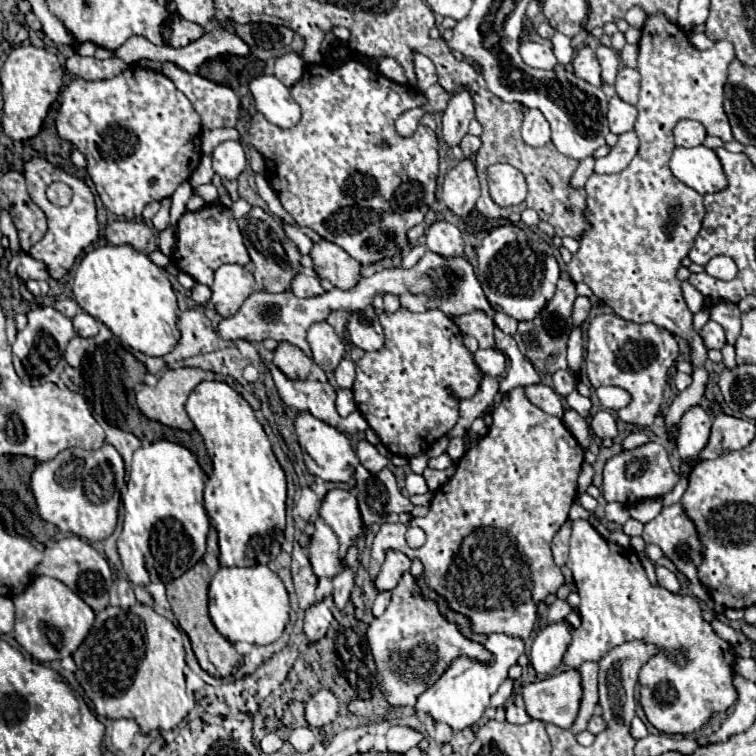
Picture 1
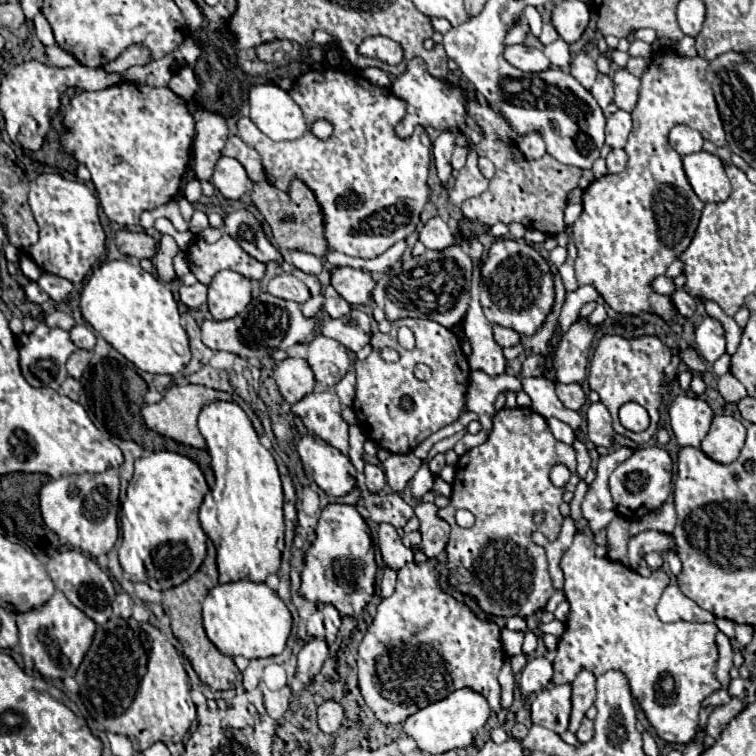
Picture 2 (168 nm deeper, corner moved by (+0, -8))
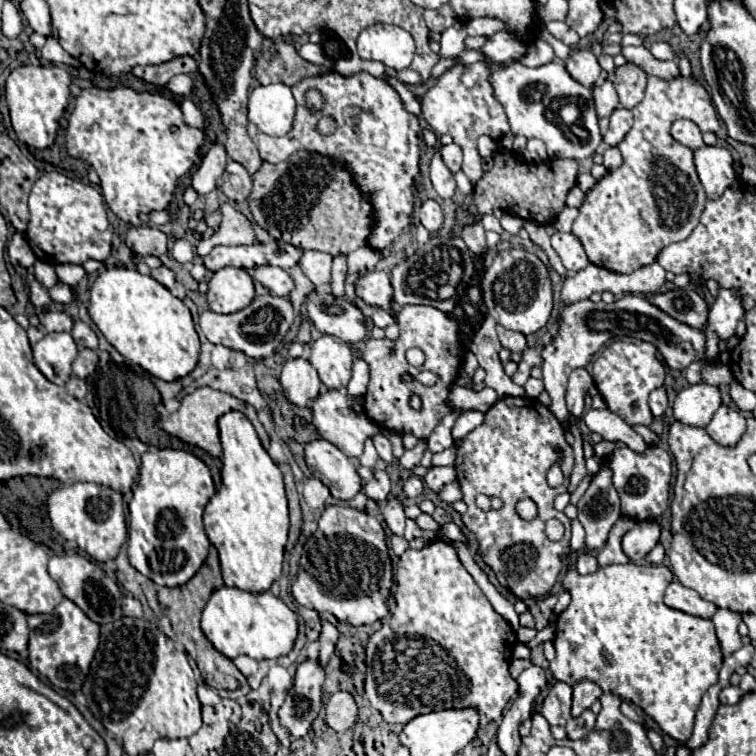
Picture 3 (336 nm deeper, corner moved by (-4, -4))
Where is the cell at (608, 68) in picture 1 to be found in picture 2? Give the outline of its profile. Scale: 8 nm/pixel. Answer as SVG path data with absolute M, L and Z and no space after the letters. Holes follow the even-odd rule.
M599 74L597 82L593 84L593 88L589 92L599 102L599 106L605 110L613 102L613 80L609 76L605 76L605 74Z

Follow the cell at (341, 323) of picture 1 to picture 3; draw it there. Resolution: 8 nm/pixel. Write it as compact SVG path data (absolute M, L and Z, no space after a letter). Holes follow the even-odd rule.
M337 256L333 258L333 270L331 270L331 294L345 298L345 276L347 276L347 258Z

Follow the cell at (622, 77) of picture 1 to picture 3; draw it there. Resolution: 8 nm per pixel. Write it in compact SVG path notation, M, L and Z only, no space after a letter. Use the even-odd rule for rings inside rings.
M635 64L619 66L615 70L615 80L613 80L615 90L619 94L619 102L629 110L637 106L643 100L645 82L647 82L647 74L639 66Z

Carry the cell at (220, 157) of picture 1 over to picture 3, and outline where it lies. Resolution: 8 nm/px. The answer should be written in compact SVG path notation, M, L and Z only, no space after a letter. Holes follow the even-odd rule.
M229 160L221 176L221 190L233 202L247 200L251 192L251 174L235 160Z

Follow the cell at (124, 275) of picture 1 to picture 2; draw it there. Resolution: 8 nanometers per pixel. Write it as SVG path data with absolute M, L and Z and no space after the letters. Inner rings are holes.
M113 260L105 262L99 268L93 270L93 274L87 278L83 292L81 292L81 312L83 318L129 362L133 362L139 370L151 372L151 374L177 374L181 372L189 360L189 336L185 328L181 326L177 302L169 290L167 284L159 282L149 272L141 270L137 262L131 260Z

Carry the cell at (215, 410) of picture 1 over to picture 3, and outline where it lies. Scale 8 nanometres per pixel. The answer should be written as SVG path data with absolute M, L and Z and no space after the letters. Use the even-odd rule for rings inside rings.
M225 412L217 424L223 440L222 486L205 506L205 532L219 552L225 586L265 592L281 578L287 544L289 511L283 476L243 412Z

